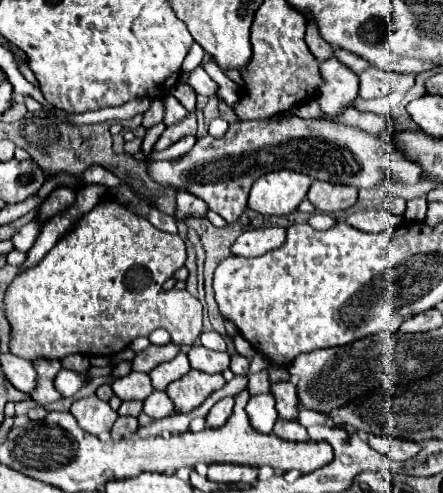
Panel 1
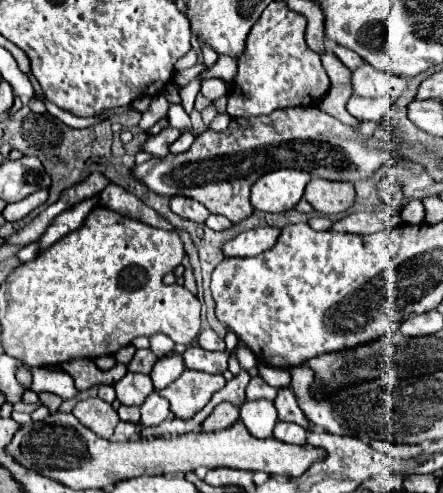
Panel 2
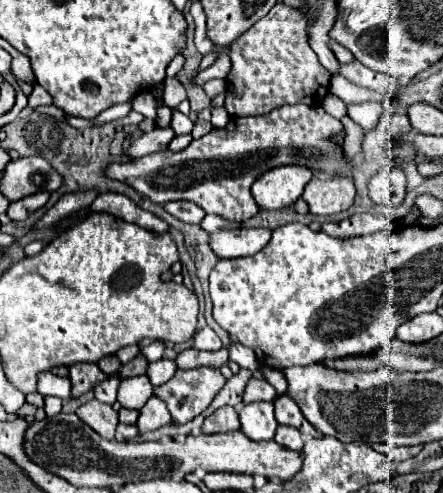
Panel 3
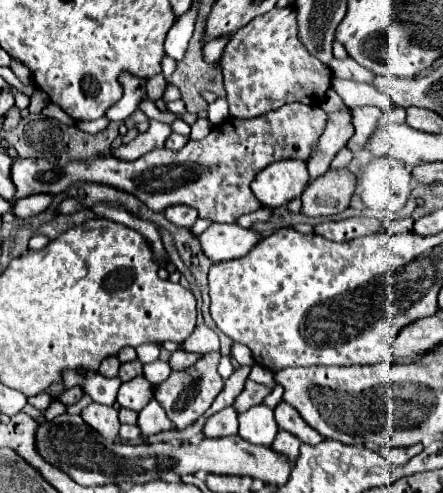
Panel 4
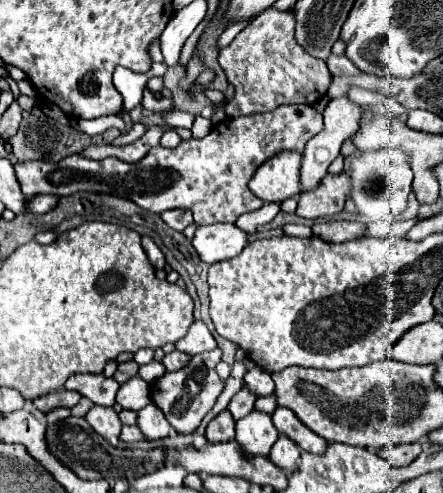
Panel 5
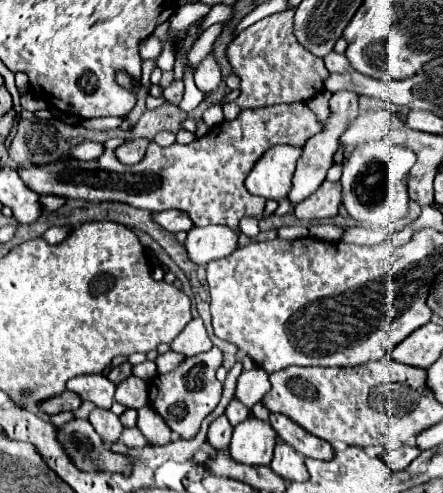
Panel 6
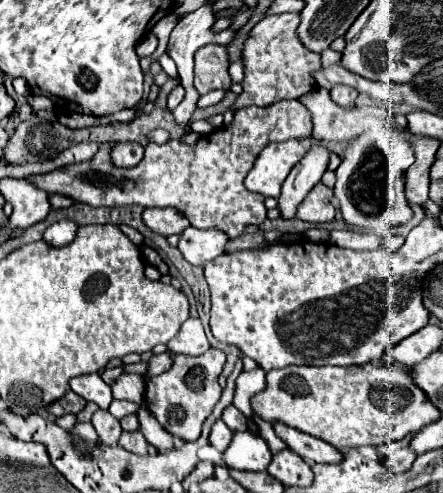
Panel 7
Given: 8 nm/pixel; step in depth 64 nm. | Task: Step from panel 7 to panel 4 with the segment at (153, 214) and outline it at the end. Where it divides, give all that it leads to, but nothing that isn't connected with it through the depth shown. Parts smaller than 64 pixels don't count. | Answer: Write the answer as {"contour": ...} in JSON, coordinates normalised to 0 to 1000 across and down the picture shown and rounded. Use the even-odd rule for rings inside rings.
{"contour":[[[384,418],[370,426],[370,438],[393,454],[393,458],[406,458],[406,462],[429,462],[438,450],[442,450],[442,426],[438,422],[424,422],[424,418]]]}

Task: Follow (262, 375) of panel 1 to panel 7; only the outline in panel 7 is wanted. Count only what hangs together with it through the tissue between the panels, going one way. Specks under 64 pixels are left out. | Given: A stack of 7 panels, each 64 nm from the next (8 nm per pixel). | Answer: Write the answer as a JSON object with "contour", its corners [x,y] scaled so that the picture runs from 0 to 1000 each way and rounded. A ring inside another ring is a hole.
{"contour":[[[515,824],[501,840],[501,852],[506,860],[524,872],[524,876],[551,876],[560,868],[560,856],[551,848],[551,840],[542,832],[533,832],[528,824]]]}

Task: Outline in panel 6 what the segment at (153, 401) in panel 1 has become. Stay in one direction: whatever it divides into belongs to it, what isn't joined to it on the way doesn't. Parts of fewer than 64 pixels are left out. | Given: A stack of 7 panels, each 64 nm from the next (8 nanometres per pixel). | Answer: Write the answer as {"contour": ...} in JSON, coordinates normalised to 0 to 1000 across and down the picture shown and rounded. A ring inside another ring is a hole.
{"contour":[[[325,824],[312,832],[312,868],[330,884],[334,901],[370,905],[388,892],[384,872],[375,868],[370,852],[361,852],[361,840],[348,836],[343,824]]]}

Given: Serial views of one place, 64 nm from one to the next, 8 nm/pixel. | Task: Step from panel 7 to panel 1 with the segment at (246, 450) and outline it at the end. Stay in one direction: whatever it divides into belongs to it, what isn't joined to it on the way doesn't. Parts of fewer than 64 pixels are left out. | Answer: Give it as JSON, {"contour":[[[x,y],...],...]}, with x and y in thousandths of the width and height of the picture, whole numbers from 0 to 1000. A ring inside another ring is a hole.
{"contour":[[[587,799],[587,803],[573,803],[560,811],[555,819],[555,840],[560,840],[560,852],[569,860],[569,868],[578,868],[578,876],[600,876],[609,880],[614,876],[614,864],[628,848],[628,836],[619,828],[619,803],[605,799]]]}

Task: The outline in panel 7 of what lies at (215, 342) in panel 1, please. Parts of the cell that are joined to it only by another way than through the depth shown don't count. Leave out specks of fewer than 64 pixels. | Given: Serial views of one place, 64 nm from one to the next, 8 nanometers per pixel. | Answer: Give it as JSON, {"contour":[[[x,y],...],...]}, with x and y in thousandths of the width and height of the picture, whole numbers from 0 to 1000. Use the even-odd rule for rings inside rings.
{"contour":[[[424,645],[406,661],[402,677],[379,694],[384,714],[406,714],[420,722],[460,718],[470,706],[474,706],[474,698],[470,698],[470,686],[460,677],[451,645]]]}

